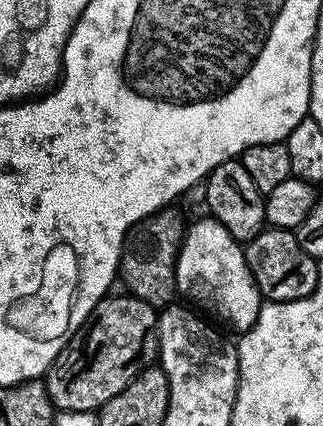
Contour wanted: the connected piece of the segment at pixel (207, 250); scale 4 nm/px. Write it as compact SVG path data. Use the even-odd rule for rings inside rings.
M209 215L203 217L203 221L195 225L193 222L187 228L182 247L178 250L178 262L174 265L177 292L181 296L183 293L187 297L185 300L203 314L219 317L237 331L245 331L256 323L264 298L250 273L243 246L220 222Z

